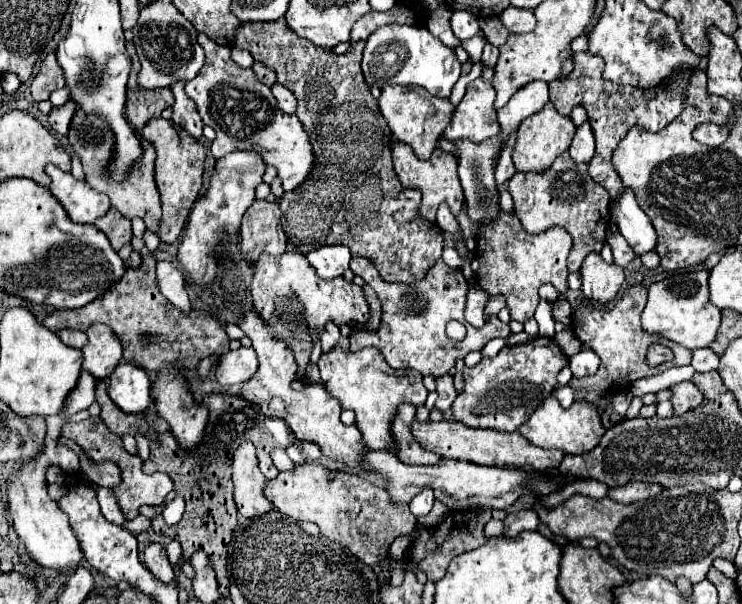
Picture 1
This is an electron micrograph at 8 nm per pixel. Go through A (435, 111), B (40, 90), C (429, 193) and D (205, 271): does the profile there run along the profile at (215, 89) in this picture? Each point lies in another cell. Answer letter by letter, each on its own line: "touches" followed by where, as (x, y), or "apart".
A: apart
B: apart
C: apart
D: touches (245, 149)

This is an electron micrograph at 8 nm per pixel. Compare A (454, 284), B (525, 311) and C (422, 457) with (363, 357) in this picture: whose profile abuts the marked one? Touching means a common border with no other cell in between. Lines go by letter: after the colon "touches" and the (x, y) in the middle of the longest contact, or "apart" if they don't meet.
A: touches (387, 362)
B: apart
C: touches (392, 418)

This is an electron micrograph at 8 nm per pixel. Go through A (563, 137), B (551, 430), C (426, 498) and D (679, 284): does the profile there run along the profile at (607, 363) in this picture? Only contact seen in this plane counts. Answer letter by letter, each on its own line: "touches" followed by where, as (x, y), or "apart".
A: apart
B: touches (596, 412)
C: apart
D: touches (658, 335)

